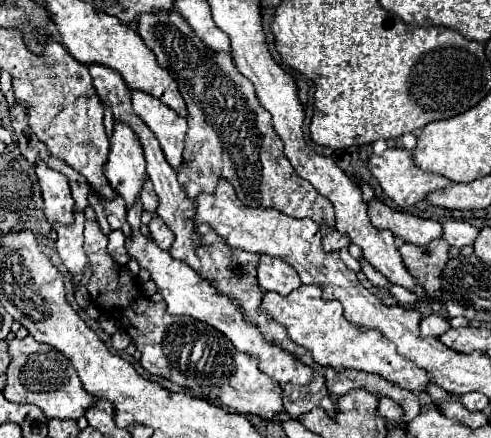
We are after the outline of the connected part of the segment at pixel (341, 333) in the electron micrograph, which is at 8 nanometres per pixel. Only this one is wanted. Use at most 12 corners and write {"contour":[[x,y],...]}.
{"contour":[[321,287],[265,291],[259,311],[337,371],[413,393],[433,379],[377,329],[345,319]]}

